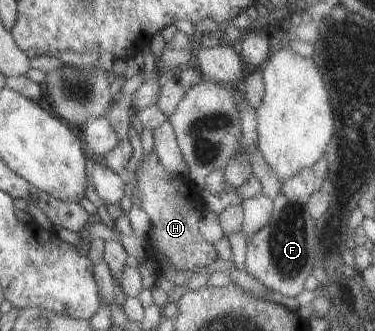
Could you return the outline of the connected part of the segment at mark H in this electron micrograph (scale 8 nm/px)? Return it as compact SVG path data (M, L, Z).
M153 151L142 157L135 179L130 203L142 209L151 222L147 243L151 243L151 247L155 247L177 271L197 271L213 262L216 259L213 244L203 241L198 230L198 221L203 214L201 203L190 199L188 181L167 174Z

